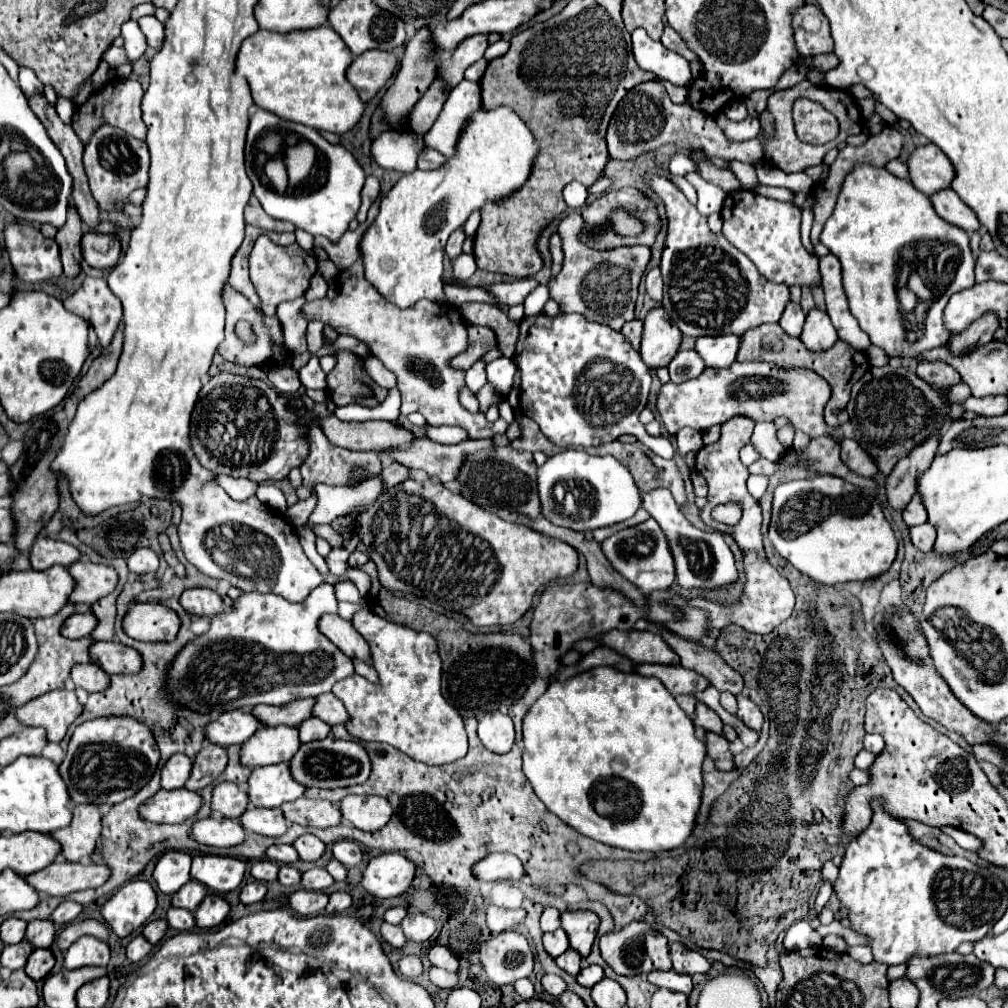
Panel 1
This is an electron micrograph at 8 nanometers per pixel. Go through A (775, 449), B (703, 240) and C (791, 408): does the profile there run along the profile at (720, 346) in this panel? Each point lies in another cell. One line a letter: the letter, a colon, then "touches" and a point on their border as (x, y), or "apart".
A: apart
B: touches (718, 335)
C: touches (720, 367)

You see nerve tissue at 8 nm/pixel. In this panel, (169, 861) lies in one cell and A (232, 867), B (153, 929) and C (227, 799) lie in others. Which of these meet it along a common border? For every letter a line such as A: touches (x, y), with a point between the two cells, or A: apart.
A: touches (190, 867)
B: apart
C: apart

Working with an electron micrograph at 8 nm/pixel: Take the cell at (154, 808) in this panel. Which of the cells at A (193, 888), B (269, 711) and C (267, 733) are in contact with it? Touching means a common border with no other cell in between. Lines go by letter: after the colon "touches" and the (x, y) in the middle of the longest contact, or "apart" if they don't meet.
A: apart
B: apart
C: apart

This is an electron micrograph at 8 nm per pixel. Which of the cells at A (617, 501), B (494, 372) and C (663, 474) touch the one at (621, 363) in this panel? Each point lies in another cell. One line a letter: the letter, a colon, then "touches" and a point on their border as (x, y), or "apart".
A: touches (573, 447)
B: touches (514, 364)
C: touches (601, 444)

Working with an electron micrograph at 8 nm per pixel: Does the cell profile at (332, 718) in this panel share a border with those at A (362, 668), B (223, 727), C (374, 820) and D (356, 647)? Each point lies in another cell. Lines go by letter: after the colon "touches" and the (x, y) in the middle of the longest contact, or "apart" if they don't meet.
A: apart
B: apart
C: apart
D: apart

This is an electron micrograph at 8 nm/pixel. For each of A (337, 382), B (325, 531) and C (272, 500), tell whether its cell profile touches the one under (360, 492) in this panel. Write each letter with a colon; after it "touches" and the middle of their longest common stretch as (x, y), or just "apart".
A: apart
B: touches (320, 524)
C: apart

